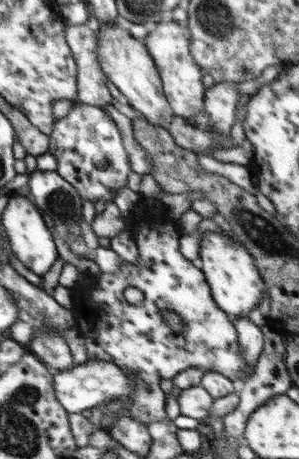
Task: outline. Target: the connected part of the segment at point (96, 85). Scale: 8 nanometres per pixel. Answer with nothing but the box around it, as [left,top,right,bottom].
[65,24,112,108]

